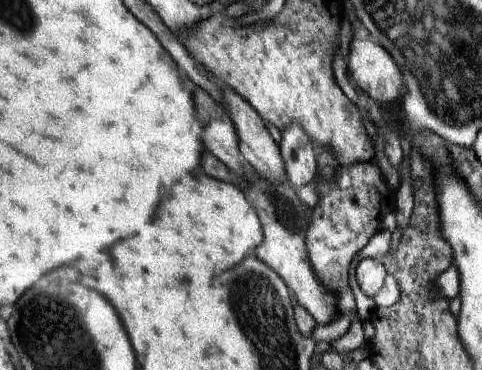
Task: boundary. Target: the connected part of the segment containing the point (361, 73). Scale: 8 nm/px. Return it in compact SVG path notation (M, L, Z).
M369 37L368 40L361 38L354 38L350 44L350 51L348 55L348 78L363 90L374 101L380 102L394 102L398 100L400 95L400 86L404 84L402 74L398 64L392 60L392 56L376 42L372 42Z

